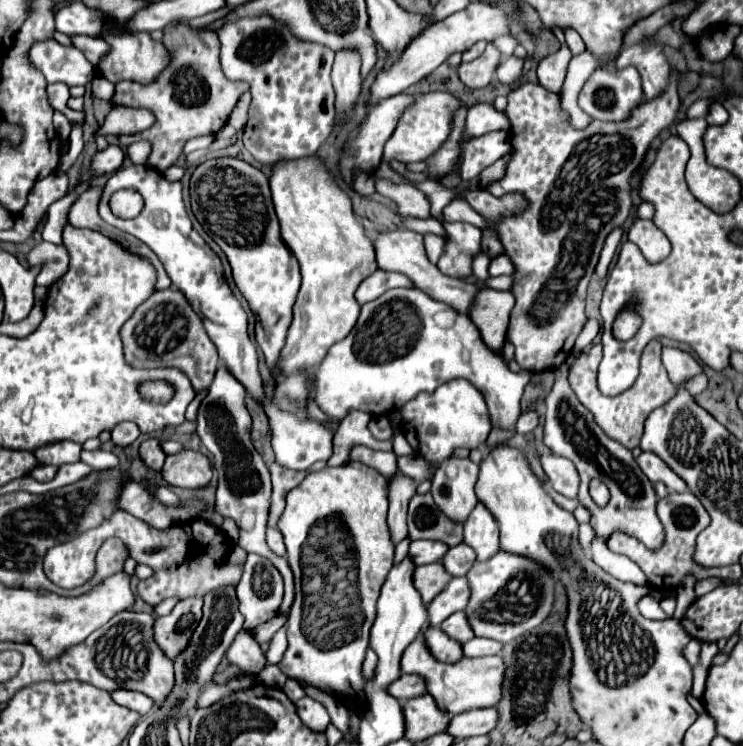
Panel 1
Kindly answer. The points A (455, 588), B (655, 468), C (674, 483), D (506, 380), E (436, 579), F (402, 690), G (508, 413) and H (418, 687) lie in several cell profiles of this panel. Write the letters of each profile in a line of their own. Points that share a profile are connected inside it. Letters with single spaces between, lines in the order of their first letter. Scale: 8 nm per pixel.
A
B C
D G
E
F H

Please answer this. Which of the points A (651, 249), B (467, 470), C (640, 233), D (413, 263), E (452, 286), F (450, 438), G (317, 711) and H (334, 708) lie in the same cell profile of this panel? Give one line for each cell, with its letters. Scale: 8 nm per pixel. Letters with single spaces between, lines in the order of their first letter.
A C
B
D E
F
G
H

